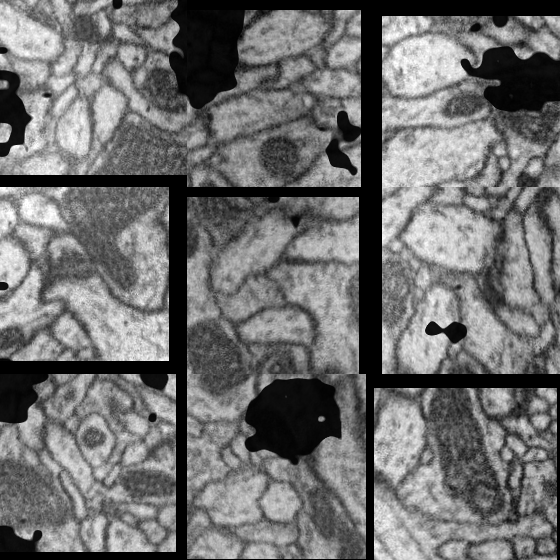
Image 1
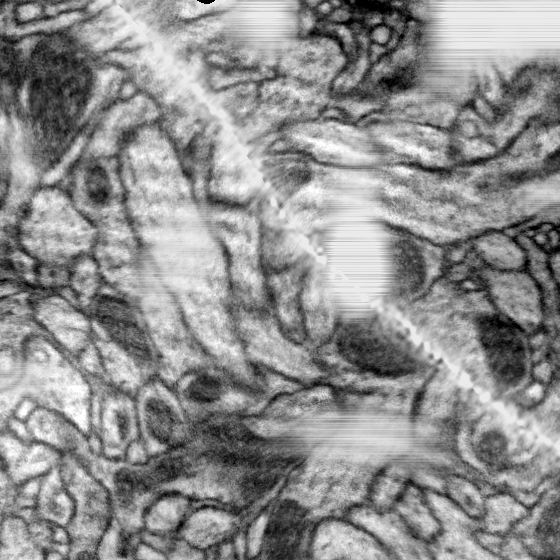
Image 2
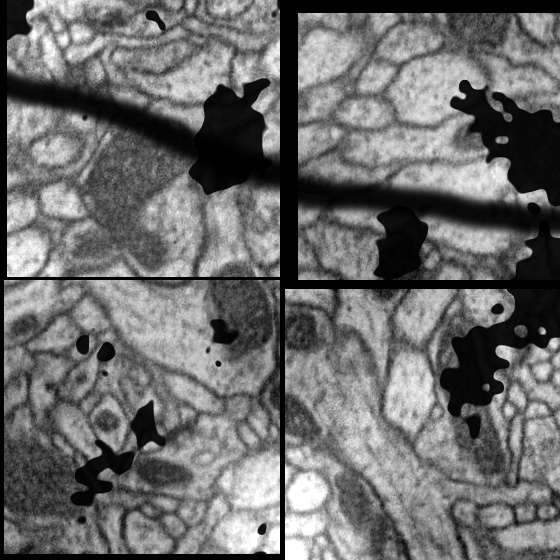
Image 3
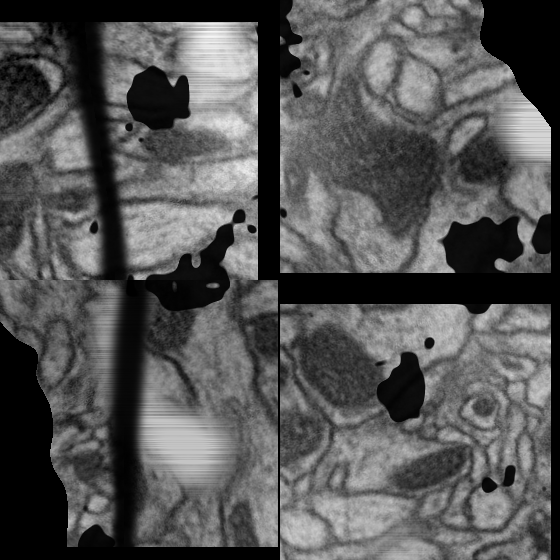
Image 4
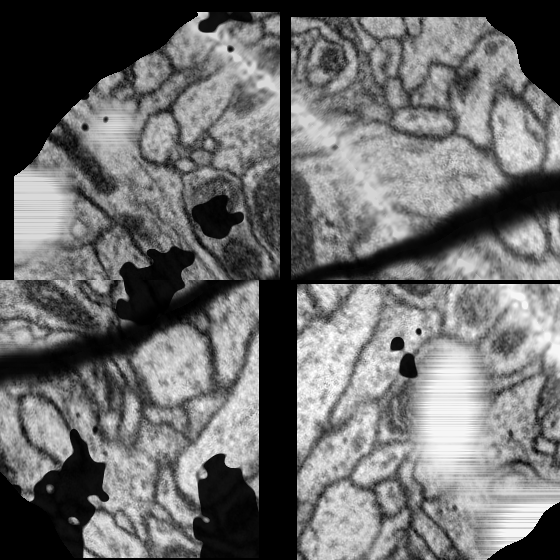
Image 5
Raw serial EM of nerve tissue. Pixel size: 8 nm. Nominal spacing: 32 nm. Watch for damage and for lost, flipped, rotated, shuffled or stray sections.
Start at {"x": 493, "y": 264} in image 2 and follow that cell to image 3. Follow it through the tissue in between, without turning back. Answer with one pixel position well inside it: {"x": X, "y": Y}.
{"x": 308, "y": 492}

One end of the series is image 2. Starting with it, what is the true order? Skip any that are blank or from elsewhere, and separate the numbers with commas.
2, 5, 4, 1, 3

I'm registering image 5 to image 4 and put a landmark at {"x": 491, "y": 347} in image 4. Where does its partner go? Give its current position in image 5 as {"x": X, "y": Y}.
{"x": 388, "y": 97}

